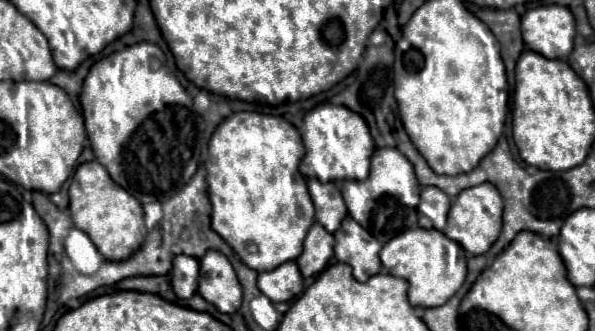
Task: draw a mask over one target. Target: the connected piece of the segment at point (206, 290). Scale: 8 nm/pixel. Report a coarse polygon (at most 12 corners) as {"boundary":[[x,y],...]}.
{"boundary":[[220,251],[200,259],[198,293],[220,313],[240,309],[242,287]]}

